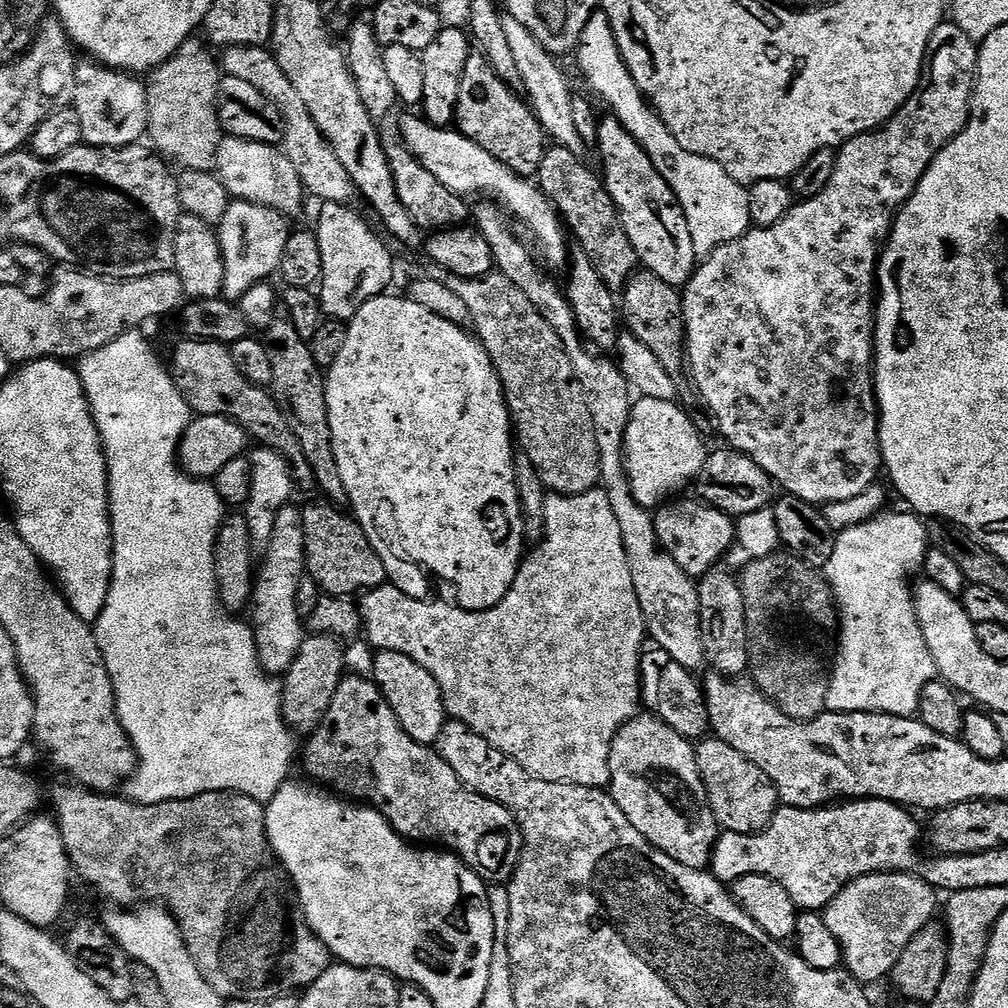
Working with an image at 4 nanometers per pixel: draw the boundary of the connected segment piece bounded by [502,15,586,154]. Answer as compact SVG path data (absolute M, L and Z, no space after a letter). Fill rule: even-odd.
M510 15L504 16L502 27L506 29L506 39L510 46L510 50L514 53L514 62L518 65L518 72L522 74L524 82L523 89L528 92L531 111L538 118L540 127L544 129L549 137L552 136L557 145L561 148L568 148L571 152L580 154L585 151L586 145L582 142L582 138L578 138L578 130L574 126L574 106L572 105L573 89L568 89L568 80L564 77L564 72L559 68L557 57L551 56L542 45L538 42L538 38L534 38L534 34L526 26L522 26L522 22L518 22L518 18Z

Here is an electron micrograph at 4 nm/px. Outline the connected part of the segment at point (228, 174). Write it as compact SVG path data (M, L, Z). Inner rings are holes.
M228 136L220 142L214 171L233 201L245 200L251 204L261 204L289 218L295 218L304 208L306 193L302 178L298 176L298 170L294 170L290 158L286 158L279 147Z

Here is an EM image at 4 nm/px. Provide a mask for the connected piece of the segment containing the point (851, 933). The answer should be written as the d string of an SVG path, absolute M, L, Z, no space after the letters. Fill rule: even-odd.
M875 872L851 880L822 912L830 934L834 934L834 938L838 938L840 943L843 967L865 986L878 983L883 976L884 979L891 977L898 958L902 958L902 950L910 946L914 934L933 923L936 896L938 897L937 889L931 888L915 872Z

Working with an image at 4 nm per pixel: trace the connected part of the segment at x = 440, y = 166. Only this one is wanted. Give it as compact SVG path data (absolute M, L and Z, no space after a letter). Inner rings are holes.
M420 114L404 116L400 124L404 145L426 170L430 170L430 173L438 178L438 182L442 182L453 194L463 198L471 198L470 196L476 196L479 192L485 192L488 195L485 197L491 198L517 221L520 219L540 239L539 255L542 260L544 255L543 263L549 269L560 267L563 269L569 263L569 237L566 235L566 228L560 214L556 211L556 205L544 197L543 192L531 179L510 170L497 156L487 152L471 135L463 136L460 132L452 132L451 127L435 128Z

